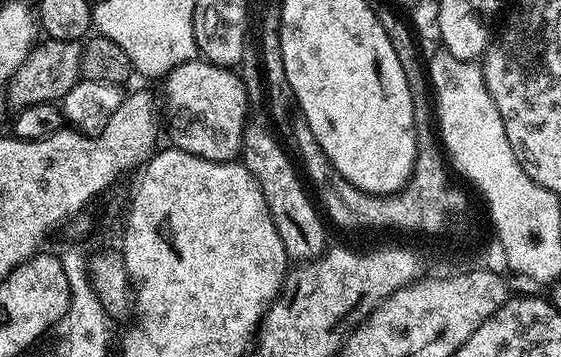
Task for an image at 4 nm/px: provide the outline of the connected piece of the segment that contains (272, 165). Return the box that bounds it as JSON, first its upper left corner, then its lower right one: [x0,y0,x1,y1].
[242,127,326,261]

